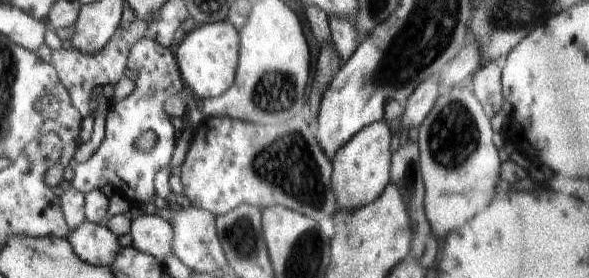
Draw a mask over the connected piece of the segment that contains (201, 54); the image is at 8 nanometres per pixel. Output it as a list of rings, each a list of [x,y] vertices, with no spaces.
[[[230,22],[199,25],[173,49],[179,74],[187,92],[193,96],[213,98],[226,93],[236,79],[239,56],[238,31]]]

